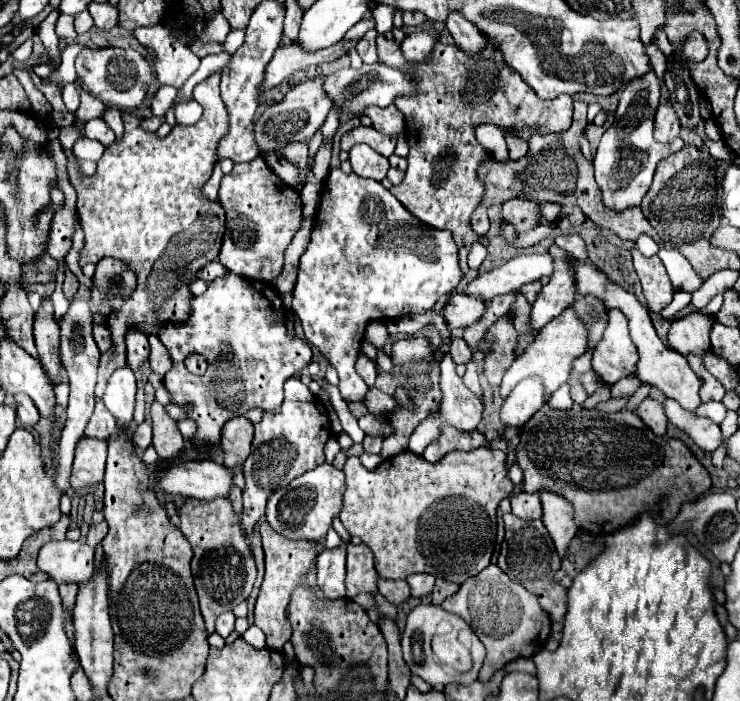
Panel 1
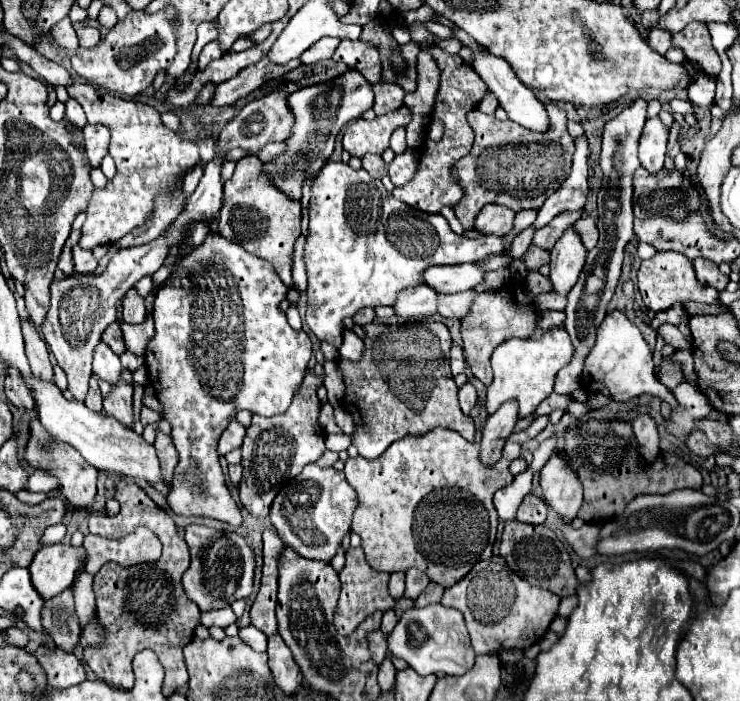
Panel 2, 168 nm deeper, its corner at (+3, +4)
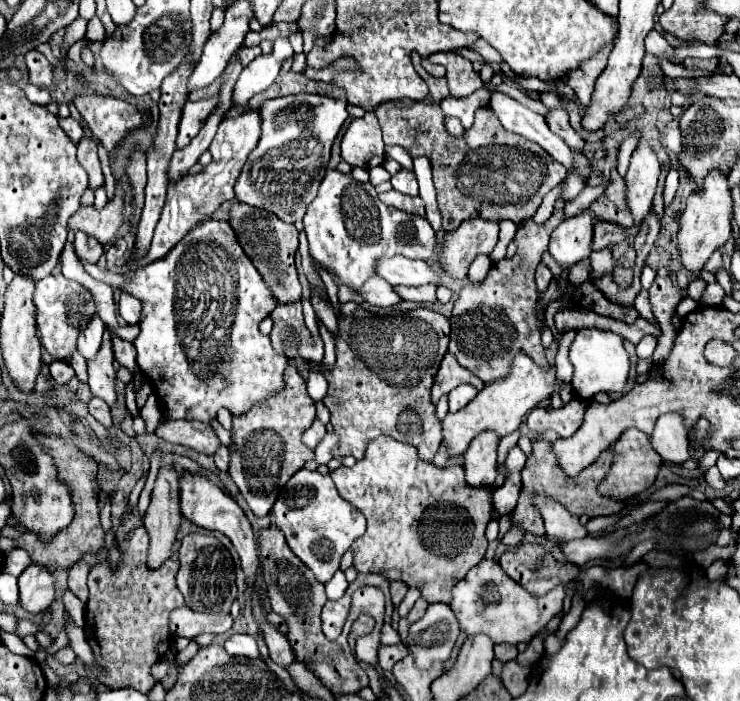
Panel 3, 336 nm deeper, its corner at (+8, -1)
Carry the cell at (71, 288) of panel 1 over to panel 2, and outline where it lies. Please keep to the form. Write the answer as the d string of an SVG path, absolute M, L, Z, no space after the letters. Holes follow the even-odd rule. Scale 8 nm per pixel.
M79 245L73 247L73 261L75 261L75 271L83 271L83 273L93 273L99 265L99 261L93 257L91 251L81 249Z

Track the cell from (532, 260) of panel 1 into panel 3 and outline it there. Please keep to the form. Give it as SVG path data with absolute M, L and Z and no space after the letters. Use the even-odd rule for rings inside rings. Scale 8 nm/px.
M404 256L380 260L378 274L392 286L440 286L438 272L424 260L410 260Z

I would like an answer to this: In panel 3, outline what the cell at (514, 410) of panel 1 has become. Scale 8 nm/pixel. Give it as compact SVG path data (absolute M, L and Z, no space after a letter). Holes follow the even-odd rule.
M486 430L478 434L472 442L470 448L464 454L464 468L466 468L466 482L472 486L484 486L484 484L494 484L498 476L498 444L500 436L494 434L492 430Z

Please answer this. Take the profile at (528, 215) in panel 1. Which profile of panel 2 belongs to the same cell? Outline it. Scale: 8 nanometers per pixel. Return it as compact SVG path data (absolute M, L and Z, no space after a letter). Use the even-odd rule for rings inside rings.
M485 205L475 217L473 229L483 235L507 235L513 229L515 213L503 205Z

